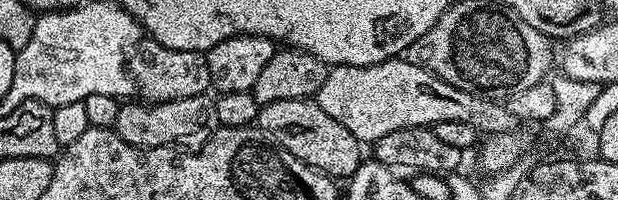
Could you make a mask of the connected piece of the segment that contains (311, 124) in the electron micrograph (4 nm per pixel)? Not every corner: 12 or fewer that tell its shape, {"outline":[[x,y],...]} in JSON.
{"outline":[[312,99],[259,106],[265,137],[333,179],[362,142]]}

